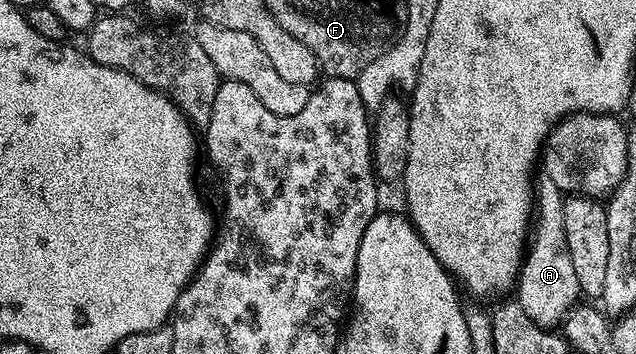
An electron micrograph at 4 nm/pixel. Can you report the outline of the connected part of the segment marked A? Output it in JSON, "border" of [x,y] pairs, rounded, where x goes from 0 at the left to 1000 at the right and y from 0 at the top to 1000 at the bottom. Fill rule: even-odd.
{"border":[[[851,494],[841,511],[840,630],[808,816],[810,856],[818,859],[846,921],[863,932],[885,918],[887,895],[906,867],[915,836],[909,785],[903,777],[903,740],[896,732],[896,695],[890,695],[890,638],[884,607],[887,556],[888,545],[881,542],[862,497]]]}

